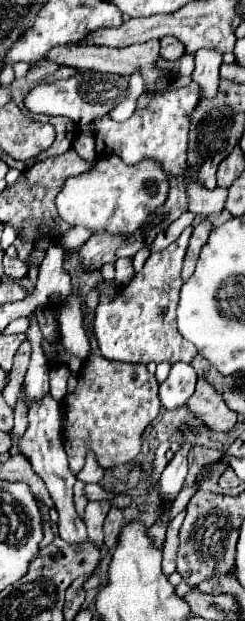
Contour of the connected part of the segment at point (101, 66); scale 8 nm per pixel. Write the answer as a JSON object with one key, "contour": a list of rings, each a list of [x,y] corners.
{"contour":[[[148,40],[144,44],[136,44],[136,46],[128,46],[128,48],[114,48],[114,50],[98,48],[98,46],[88,46],[88,44],[80,44],[80,42],[66,42],[66,44],[60,44],[60,46],[54,46],[46,54],[48,60],[52,60],[56,64],[72,66],[72,68],[78,68],[78,70],[112,72],[112,74],[120,74],[120,76],[130,76],[132,72],[140,70],[150,92],[154,92],[158,82],[162,82],[166,78],[166,72],[156,68],[158,56],[160,56],[160,40]]]}

